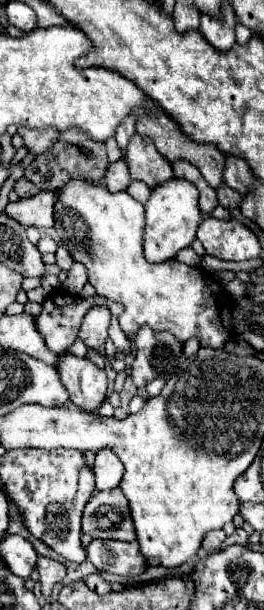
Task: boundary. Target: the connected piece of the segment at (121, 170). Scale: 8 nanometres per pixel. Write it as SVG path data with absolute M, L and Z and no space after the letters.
M118 160L118 162L112 162L108 166L108 172L104 176L104 184L110 192L120 192L120 190L126 190L128 184L130 184L130 172L128 172L128 166L124 160Z

